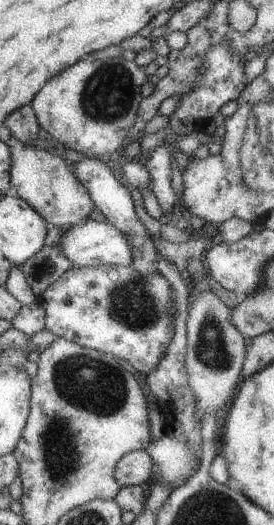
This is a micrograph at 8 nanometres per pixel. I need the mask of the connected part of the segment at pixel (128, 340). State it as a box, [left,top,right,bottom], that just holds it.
[37,265,174,374]

